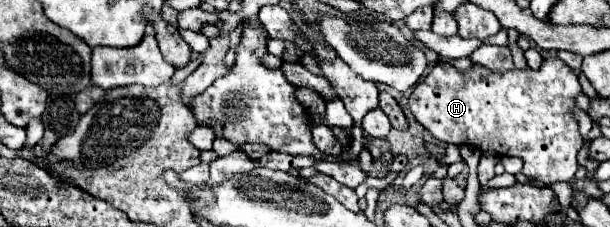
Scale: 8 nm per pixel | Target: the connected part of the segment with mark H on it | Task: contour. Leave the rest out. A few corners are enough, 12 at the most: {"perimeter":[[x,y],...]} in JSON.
{"perimeter":[[560,58],[492,72],[438,62],[410,94],[440,142],[568,182],[584,146]]}

